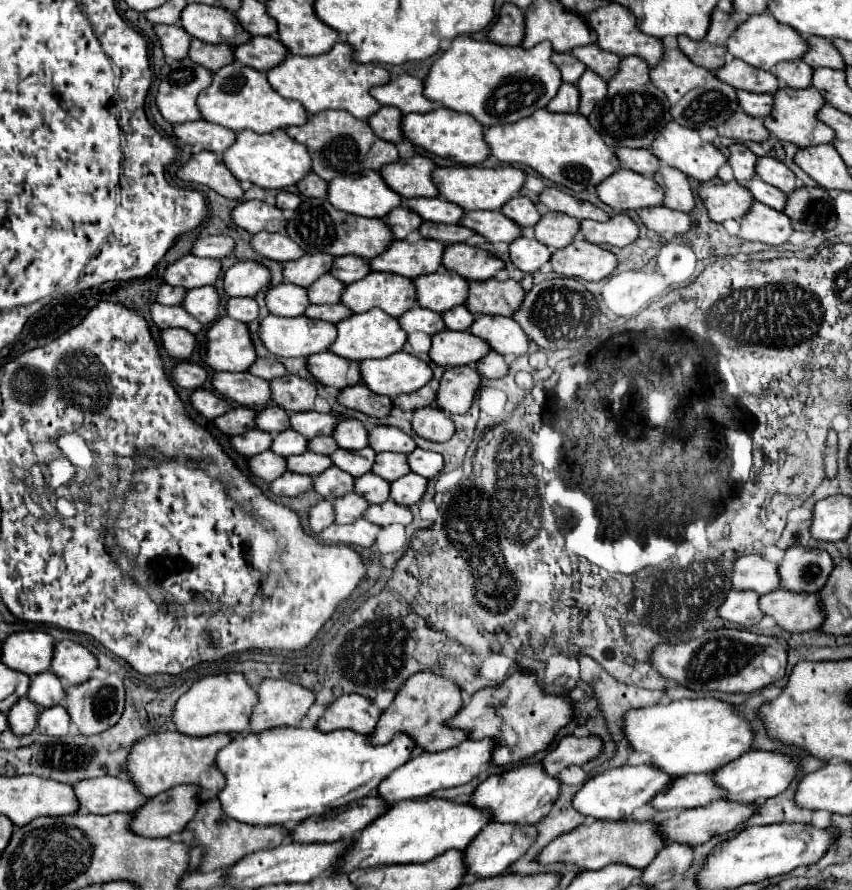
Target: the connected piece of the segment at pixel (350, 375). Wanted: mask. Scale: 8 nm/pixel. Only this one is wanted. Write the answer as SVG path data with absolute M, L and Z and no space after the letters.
M322 351L308 357L306 367L318 383L328 387L344 389L360 383L358 363L346 363L346 359L338 359L338 355L330 355L330 351Z

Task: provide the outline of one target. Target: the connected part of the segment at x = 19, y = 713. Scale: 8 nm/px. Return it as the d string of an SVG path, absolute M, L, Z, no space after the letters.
M26 697L18 699L18 701L6 711L10 731L12 731L16 737L24 737L24 735L32 733L32 731L36 729L34 719L38 719L38 711L42 711L42 707L34 707L34 703L30 703L30 699L26 699Z

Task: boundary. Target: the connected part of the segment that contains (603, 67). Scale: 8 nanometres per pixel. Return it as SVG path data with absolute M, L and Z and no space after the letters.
M594 45L576 47L576 49L572 49L572 55L580 63L584 63L590 71L600 75L604 81L614 77L618 71L618 63L620 63L618 55L606 55L606 51L598 51L598 47L594 47Z

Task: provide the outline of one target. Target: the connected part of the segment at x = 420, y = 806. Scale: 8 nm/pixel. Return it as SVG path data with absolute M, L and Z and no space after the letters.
M414 799L400 801L374 823L370 823L360 839L354 839L354 849L348 851L338 863L336 871L354 871L358 867L376 867L376 865L396 865L396 863L424 863L448 849L464 851L478 831L490 823L490 811L472 807L470 803L456 803L448 799Z

